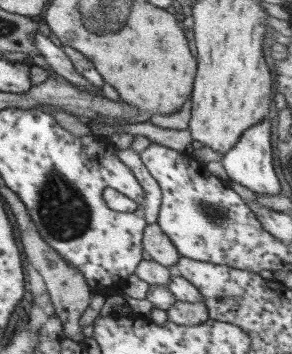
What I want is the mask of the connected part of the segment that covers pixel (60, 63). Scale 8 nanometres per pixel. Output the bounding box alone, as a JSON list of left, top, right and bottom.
[33,30,99,91]

